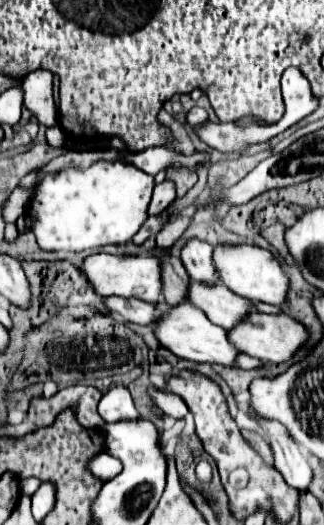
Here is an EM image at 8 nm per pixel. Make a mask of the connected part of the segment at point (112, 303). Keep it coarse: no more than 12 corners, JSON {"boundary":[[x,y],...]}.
{"boundary":[[103,297],[105,309],[125,321],[153,325],[153,303],[125,297]]}

